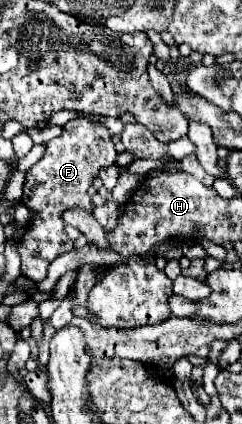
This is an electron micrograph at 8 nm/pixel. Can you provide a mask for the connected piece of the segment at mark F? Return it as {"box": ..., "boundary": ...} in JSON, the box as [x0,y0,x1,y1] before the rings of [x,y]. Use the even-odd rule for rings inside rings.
{"box":[18,119,118,283],"boundary":[[[74,119],[64,125],[64,133],[58,139],[52,139],[46,147],[44,157],[26,173],[24,197],[22,203],[36,211],[32,225],[18,243],[18,253],[22,257],[22,275],[34,283],[40,283],[46,277],[50,261],[58,255],[72,251],[72,241],[64,231],[62,213],[72,207],[82,207],[86,211],[94,209],[94,203],[88,195],[92,179],[98,175],[100,167],[112,165],[118,153],[110,141],[110,131],[102,125],[94,125],[88,119]]]}

